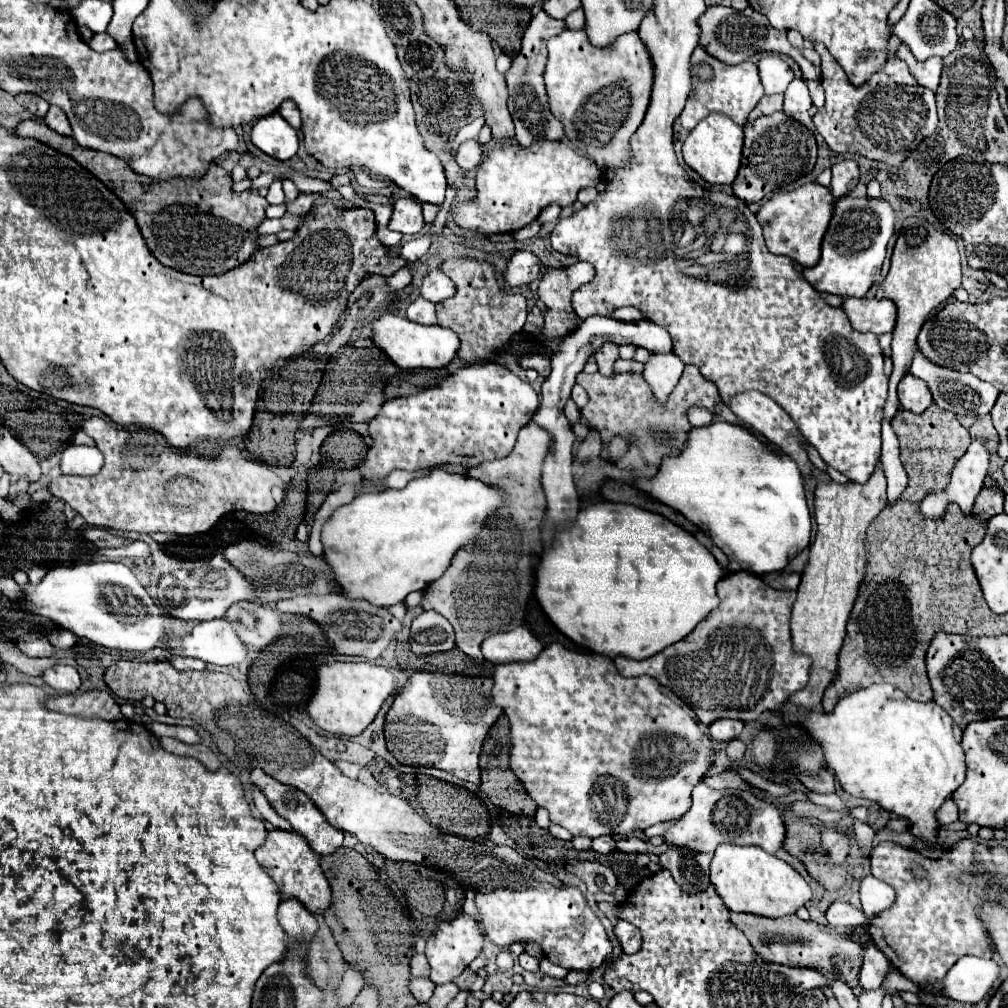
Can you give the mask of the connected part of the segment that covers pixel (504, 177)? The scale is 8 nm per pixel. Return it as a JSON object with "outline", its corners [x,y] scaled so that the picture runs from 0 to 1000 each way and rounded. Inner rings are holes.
{"outline":[[[537,139],[529,147],[517,147],[505,141],[493,145],[485,149],[483,157],[474,165],[471,198],[451,206],[451,220],[477,232],[511,230],[529,220],[545,202],[557,206],[566,204],[576,187],[590,185],[596,177],[596,169],[584,157],[572,153],[559,141]]]}

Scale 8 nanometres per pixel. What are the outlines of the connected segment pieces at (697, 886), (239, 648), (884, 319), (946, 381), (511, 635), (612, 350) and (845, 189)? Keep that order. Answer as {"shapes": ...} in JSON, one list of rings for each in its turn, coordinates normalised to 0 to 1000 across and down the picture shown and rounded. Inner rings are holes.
{"shapes":[[[[664,839],[654,855],[658,861],[664,861],[670,875],[680,881],[680,885],[695,885],[695,881],[703,879],[703,855],[707,847],[688,845],[686,841]]],[[[223,613],[197,617],[188,631],[170,633],[166,641],[176,651],[199,653],[215,661],[233,661],[245,655],[243,637]]],[[[838,296],[834,304],[852,329],[878,331],[888,325],[888,302],[884,298],[860,298],[860,296]]],[[[914,349],[908,351],[906,361],[902,365],[902,371],[918,377],[922,381],[922,387],[926,391],[928,401],[938,405],[938,407],[947,409],[949,413],[963,413],[963,415],[967,415],[967,411],[971,411],[971,413],[981,411],[983,405],[989,399],[989,393],[991,393],[991,387],[985,381],[975,379],[975,377],[971,377],[965,371],[953,371],[953,369],[947,369],[947,367],[930,365],[928,361],[922,361],[922,357],[918,357],[918,353],[914,353]]],[[[509,623],[505,627],[495,627],[477,639],[477,647],[481,655],[489,659],[501,657],[521,657],[531,655],[531,651],[539,645],[539,639],[521,623]]],[[[600,339],[592,349],[590,349],[590,357],[594,363],[596,371],[608,371],[608,359],[614,355],[614,343],[608,339]]],[[[834,159],[826,163],[826,179],[824,179],[824,190],[828,196],[842,192],[850,181],[852,181],[852,165],[848,159]]]]}

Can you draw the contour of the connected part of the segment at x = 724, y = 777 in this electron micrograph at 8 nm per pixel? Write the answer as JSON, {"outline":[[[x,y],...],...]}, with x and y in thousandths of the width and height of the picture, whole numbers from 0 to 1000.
{"outline":[[[719,764],[711,770],[703,770],[699,772],[699,778],[705,782],[741,782],[741,776],[737,776],[731,768],[727,768],[725,764]]]}

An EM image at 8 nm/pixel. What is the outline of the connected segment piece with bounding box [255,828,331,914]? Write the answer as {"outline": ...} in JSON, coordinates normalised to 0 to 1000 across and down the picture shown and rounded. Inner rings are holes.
{"outline":[[[269,823],[261,839],[253,843],[253,851],[259,861],[273,873],[279,883],[279,891],[295,891],[299,893],[311,907],[320,905],[328,897],[328,881],[316,859],[316,849],[307,841],[305,833],[291,823]]]}

